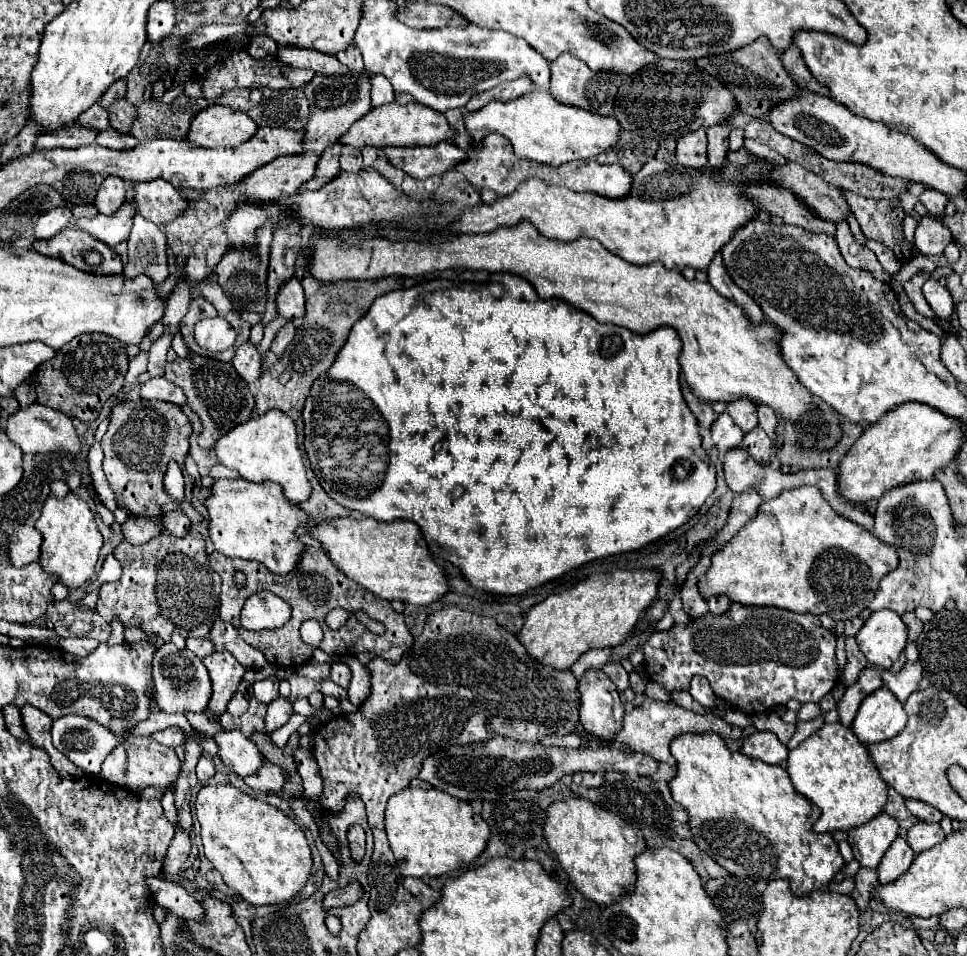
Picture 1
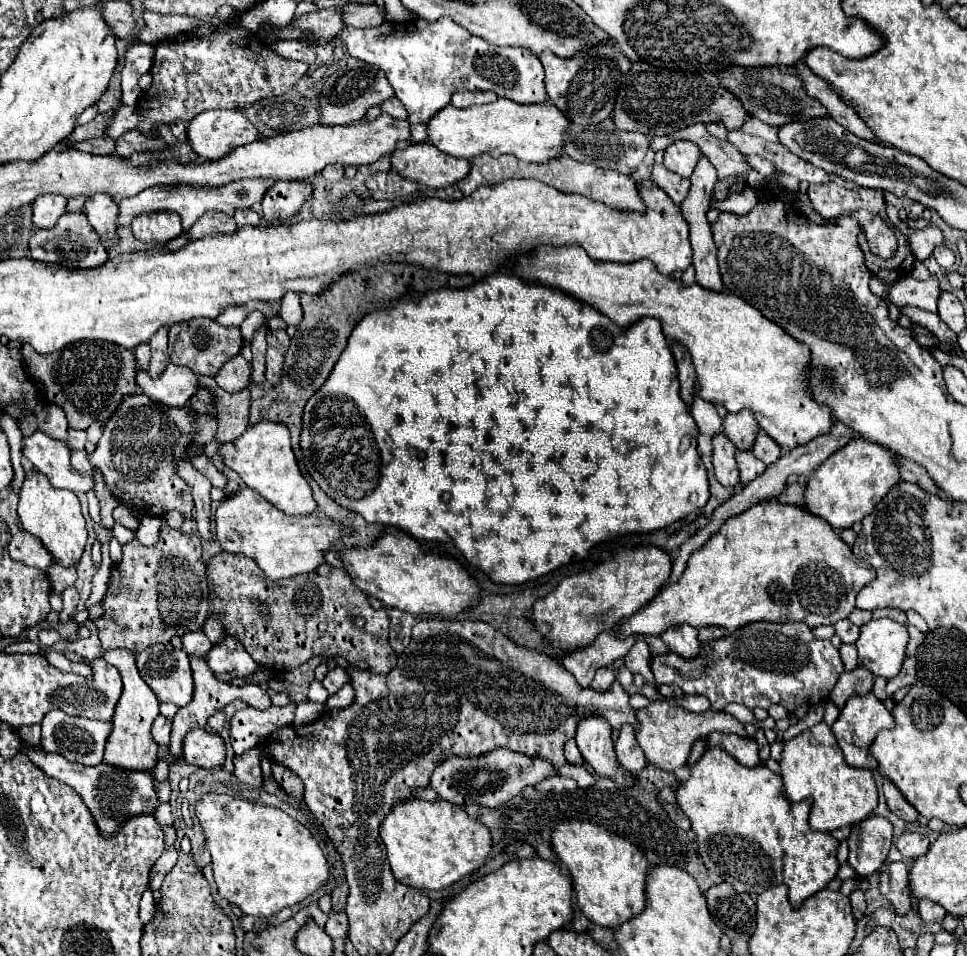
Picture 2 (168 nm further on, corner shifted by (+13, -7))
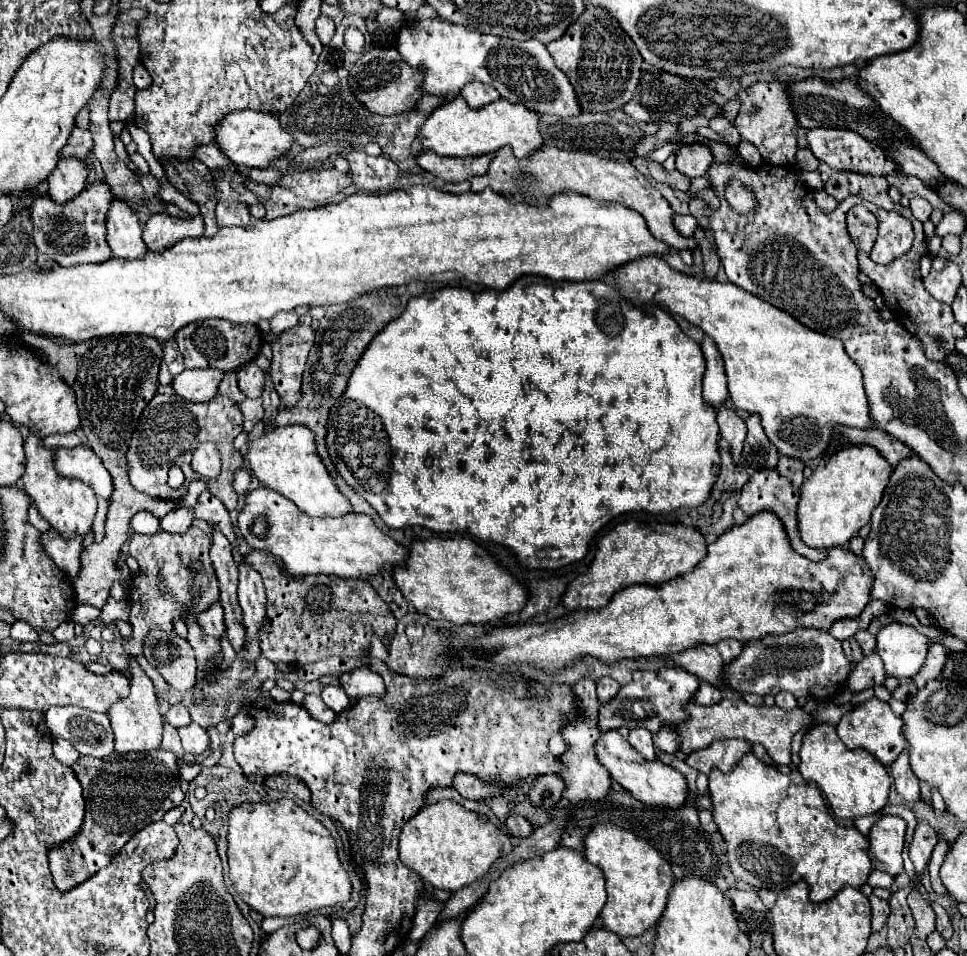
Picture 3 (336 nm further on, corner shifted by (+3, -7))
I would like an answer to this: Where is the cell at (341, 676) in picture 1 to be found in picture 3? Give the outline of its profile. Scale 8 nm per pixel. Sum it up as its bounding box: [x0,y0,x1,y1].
[340,667,386,699]

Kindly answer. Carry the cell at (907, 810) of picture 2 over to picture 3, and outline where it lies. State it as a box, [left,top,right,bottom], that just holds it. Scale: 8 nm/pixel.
[892,751,920,803]

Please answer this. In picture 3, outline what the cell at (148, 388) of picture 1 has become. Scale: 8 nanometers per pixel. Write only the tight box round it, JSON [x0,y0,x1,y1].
[172,369,224,401]

